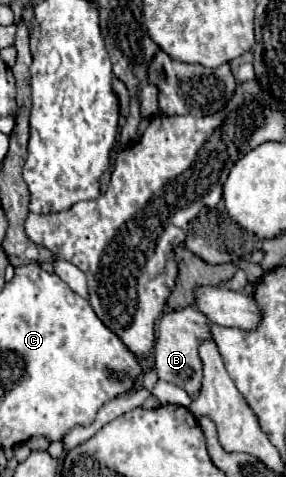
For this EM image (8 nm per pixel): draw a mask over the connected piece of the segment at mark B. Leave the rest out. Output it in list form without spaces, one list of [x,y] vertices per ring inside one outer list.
[[[186,306],[182,310],[170,310],[158,322],[158,340],[154,346],[156,374],[160,380],[166,380],[174,386],[184,388],[192,398],[200,392],[202,360],[198,356],[198,344],[204,338],[210,338],[210,326],[208,326],[206,316],[202,316],[202,312],[198,312],[196,306]]]

